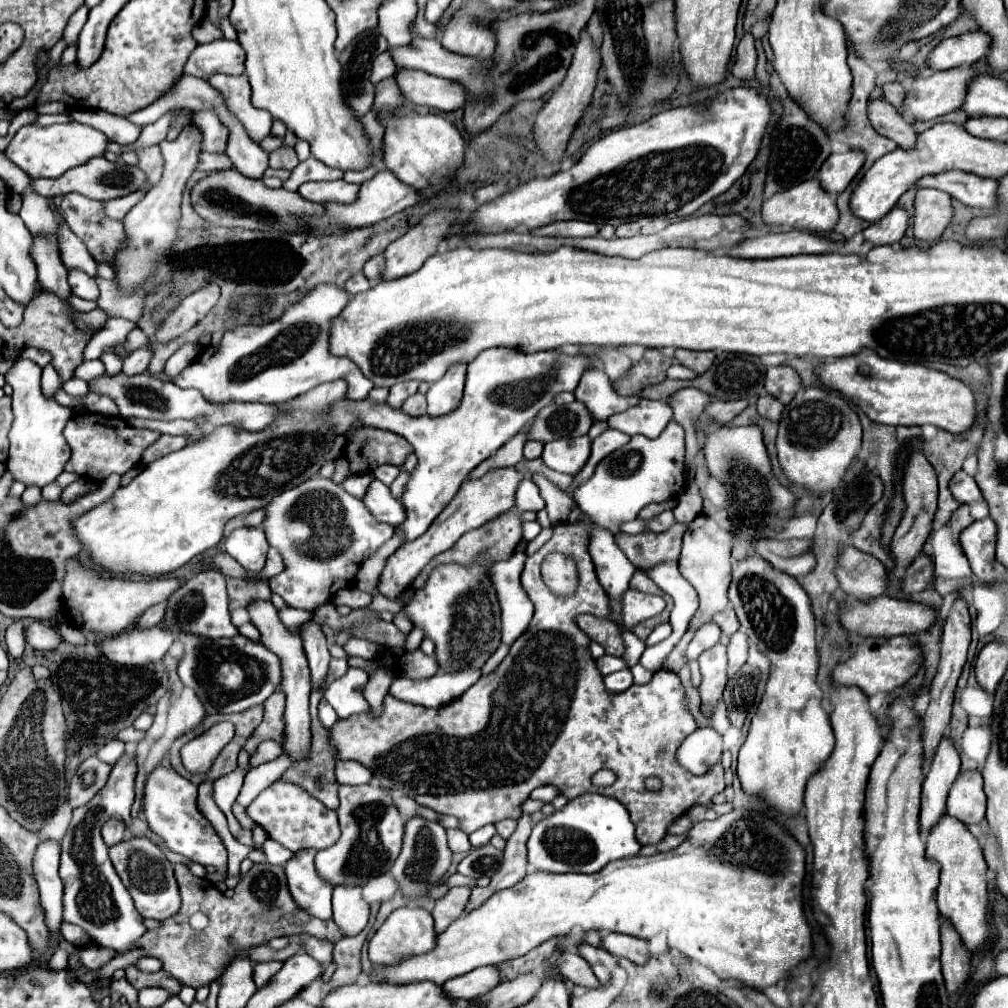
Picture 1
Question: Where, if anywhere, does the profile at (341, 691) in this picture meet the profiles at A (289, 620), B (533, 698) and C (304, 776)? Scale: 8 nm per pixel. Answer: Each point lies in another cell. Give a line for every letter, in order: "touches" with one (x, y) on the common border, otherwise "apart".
A: apart
B: touches (354, 714)
C: touches (326, 687)

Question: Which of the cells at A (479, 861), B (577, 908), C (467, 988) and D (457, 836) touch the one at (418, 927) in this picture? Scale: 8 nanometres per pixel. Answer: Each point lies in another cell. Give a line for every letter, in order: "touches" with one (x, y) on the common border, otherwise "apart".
A: apart
B: touches (408, 956)
C: apart
D: apart

